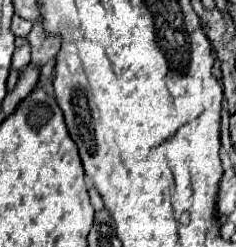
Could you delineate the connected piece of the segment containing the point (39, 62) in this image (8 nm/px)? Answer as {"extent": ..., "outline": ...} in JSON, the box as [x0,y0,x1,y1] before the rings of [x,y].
{"extent":[27,21,61,67],"outline":[[[35,21],[33,31],[29,33],[27,41],[31,45],[31,65],[37,65],[37,67],[43,67],[47,61],[51,61],[61,47],[59,37],[47,37],[45,35],[41,21]]]}

